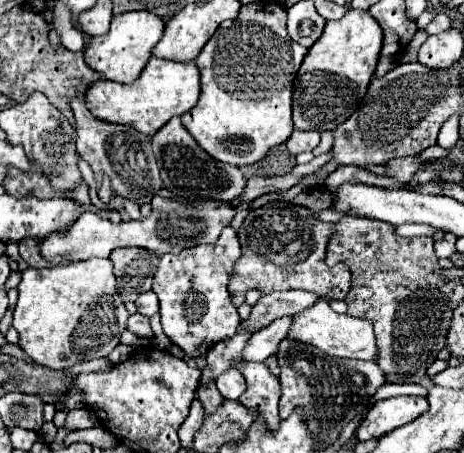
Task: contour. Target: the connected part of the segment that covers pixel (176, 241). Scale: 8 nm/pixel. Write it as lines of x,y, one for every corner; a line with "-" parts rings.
155,195
153,213
145,219
115,225
109,219
103,219
95,213
85,213
67,231
51,233
45,239
41,239
39,249
41,249
43,259
49,261
51,265
59,265
61,261
89,259
89,257
109,257
113,249
131,247
131,245
149,249
161,257
165,253
179,253
185,247
195,247
201,243
215,243
221,229
227,227
233,217
235,217
235,211
227,203
205,201
205,203
193,205
193,203
179,203
175,199
163,199

